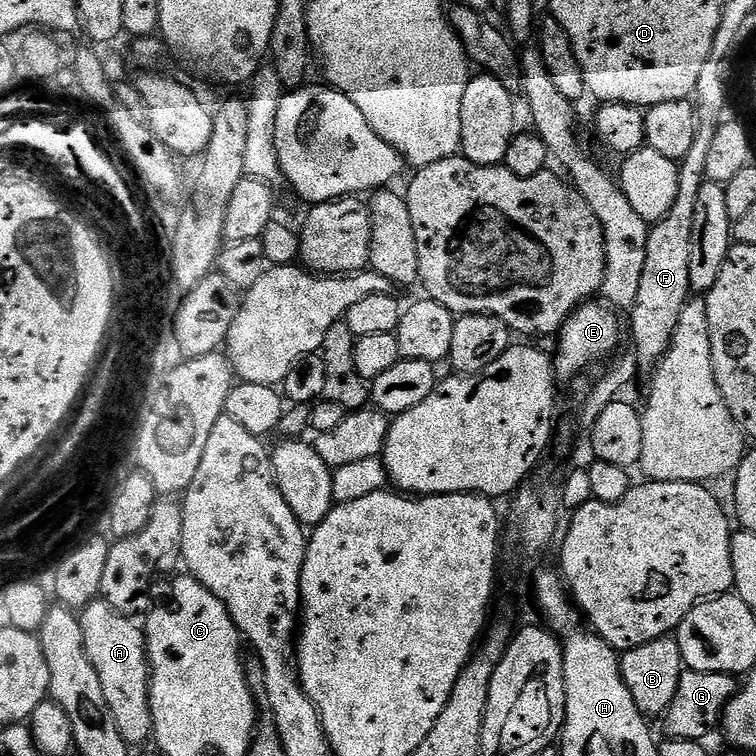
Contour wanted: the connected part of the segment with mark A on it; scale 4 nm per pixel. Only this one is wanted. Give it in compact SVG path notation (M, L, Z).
M103 598L91 600L79 613L82 626L82 638L86 642L86 654L98 670L98 678L102 682L102 694L106 694L106 702L114 714L114 722L129 746L136 746L144 739L152 736L152 711L148 705L148 654L144 642L144 629L139 623L135 624L131 615L114 610L110 602Z

